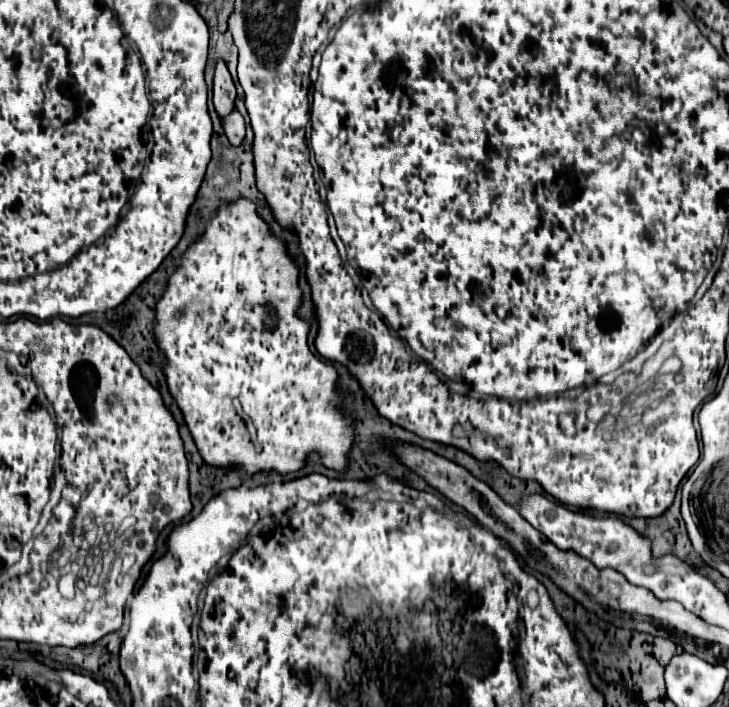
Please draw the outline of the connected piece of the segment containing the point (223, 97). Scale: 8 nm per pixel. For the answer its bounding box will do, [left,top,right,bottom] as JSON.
[212,60,236,118]

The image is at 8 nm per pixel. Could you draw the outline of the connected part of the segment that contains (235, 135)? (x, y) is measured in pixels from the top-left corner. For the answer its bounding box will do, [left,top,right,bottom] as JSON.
[222,108,246,146]

